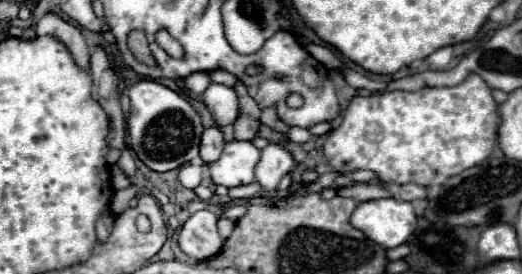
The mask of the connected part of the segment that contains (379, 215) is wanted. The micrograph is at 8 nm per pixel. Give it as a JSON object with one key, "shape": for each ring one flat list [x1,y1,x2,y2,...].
{"shape":[[396,198,370,200,356,206,350,224,382,248,406,244,416,228,416,214,410,202]]}

